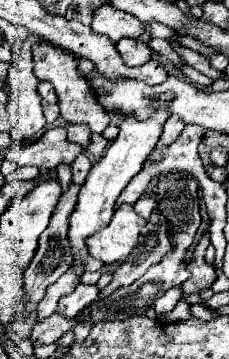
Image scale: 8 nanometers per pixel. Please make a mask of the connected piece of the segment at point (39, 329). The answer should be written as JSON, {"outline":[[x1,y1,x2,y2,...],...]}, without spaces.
{"outline":[[53,313,51,317,39,321,33,329,33,333,29,335,31,341,43,341,43,343,55,343,59,337,63,337,65,333,69,333,77,323,81,321,81,317,77,319,65,319,59,313]]}

